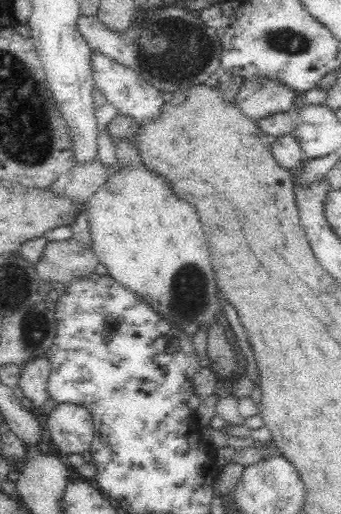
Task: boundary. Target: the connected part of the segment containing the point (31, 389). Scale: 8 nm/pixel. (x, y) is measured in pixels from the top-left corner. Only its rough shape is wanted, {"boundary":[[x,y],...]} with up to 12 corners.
{"boundary":[[46,356],[22,366],[17,386],[32,408],[42,408],[51,365]]}

